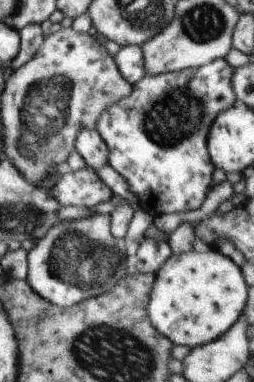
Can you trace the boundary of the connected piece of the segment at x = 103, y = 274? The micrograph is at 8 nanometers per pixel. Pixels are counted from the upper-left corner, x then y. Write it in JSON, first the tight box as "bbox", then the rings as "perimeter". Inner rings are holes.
{"bbox":[27,214,129,308],"perimeter":[[[93,214],[89,218],[60,222],[49,228],[49,231],[27,252],[27,279],[32,290],[53,305],[70,308],[83,300],[109,291],[129,272],[125,252],[120,250],[118,240],[111,234],[110,216]]]}

